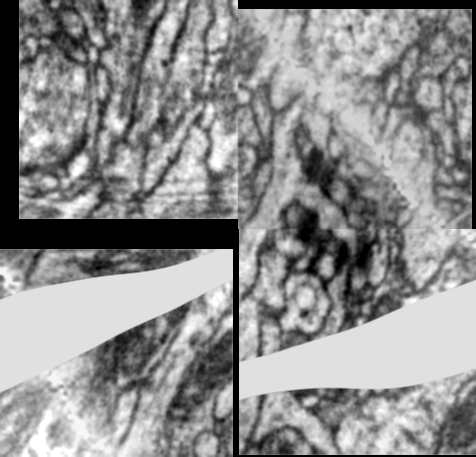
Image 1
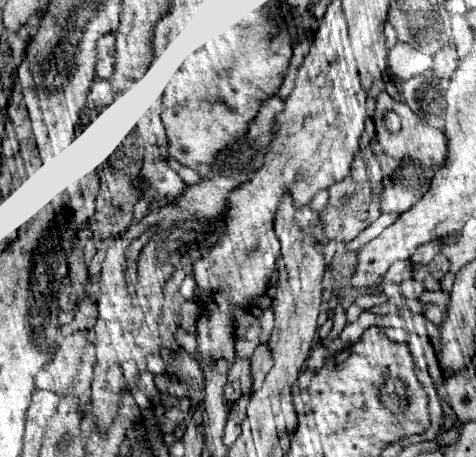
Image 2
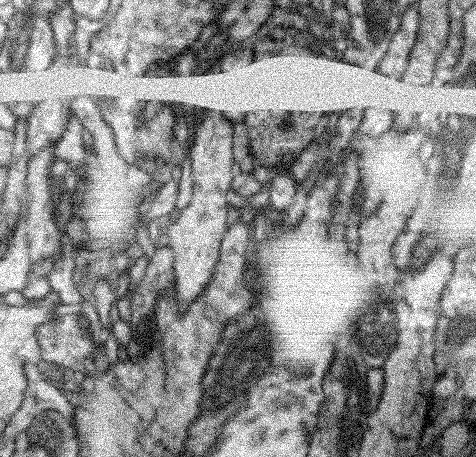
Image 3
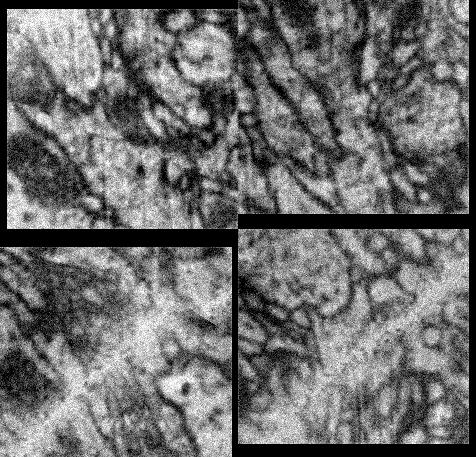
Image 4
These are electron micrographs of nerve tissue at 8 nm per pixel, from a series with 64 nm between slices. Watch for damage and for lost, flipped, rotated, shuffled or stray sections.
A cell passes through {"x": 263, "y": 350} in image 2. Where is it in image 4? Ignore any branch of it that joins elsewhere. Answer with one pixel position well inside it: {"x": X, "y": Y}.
{"x": 247, "y": 329}

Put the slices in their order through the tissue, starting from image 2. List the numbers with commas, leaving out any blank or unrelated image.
2, 3, 1, 4

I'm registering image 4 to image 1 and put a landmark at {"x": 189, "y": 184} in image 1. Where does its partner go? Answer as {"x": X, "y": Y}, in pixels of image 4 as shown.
{"x": 84, "y": 257}

